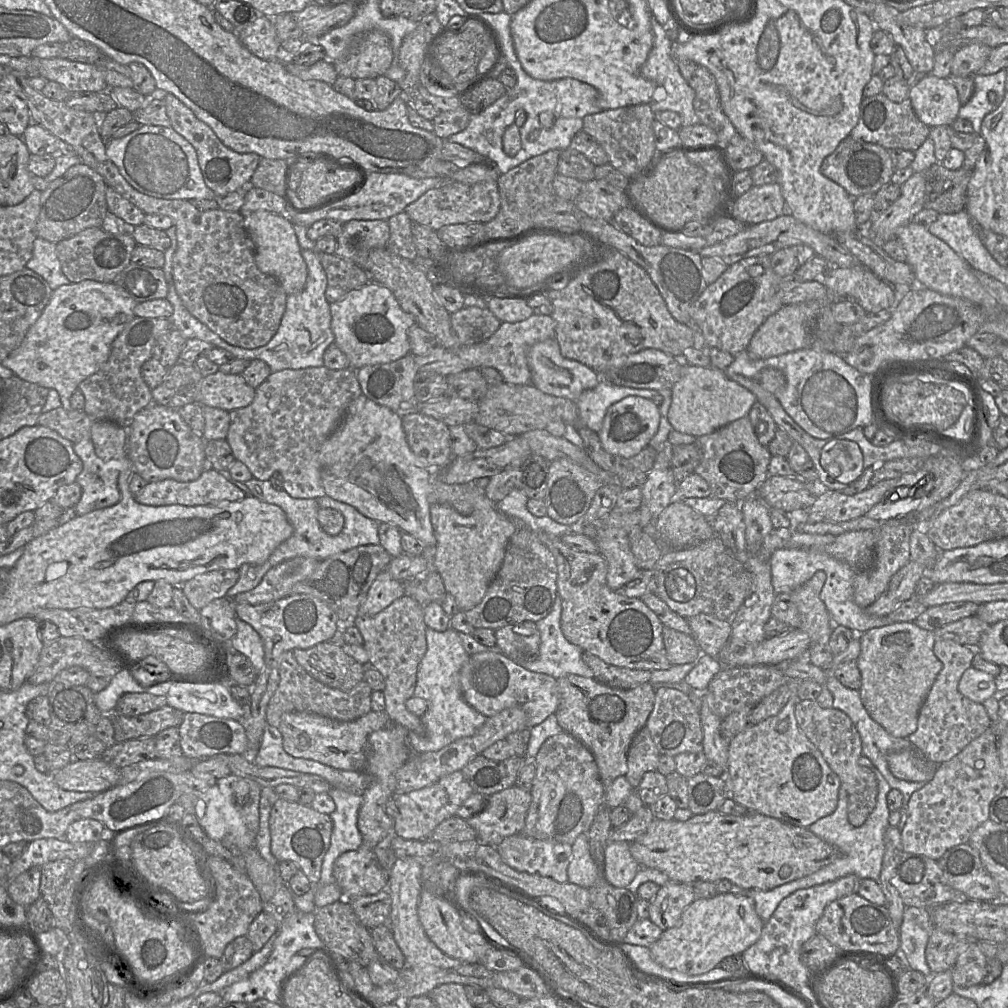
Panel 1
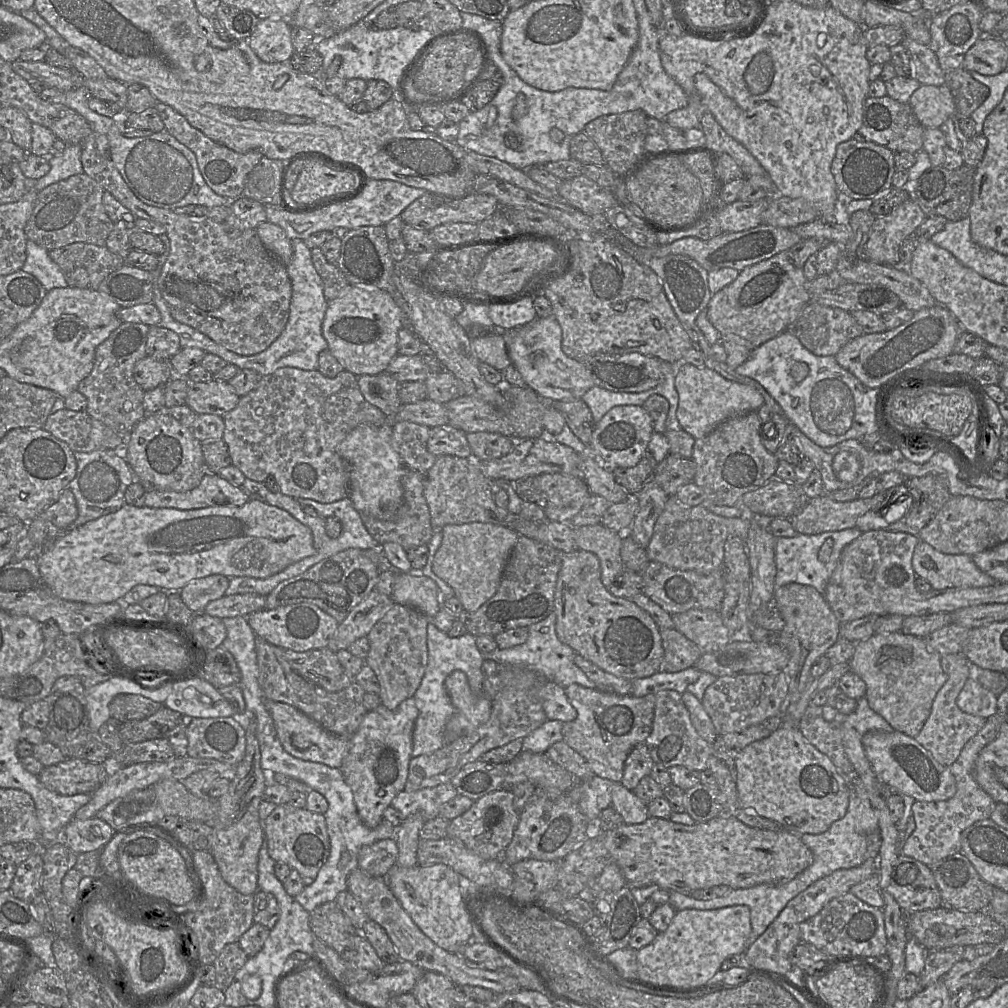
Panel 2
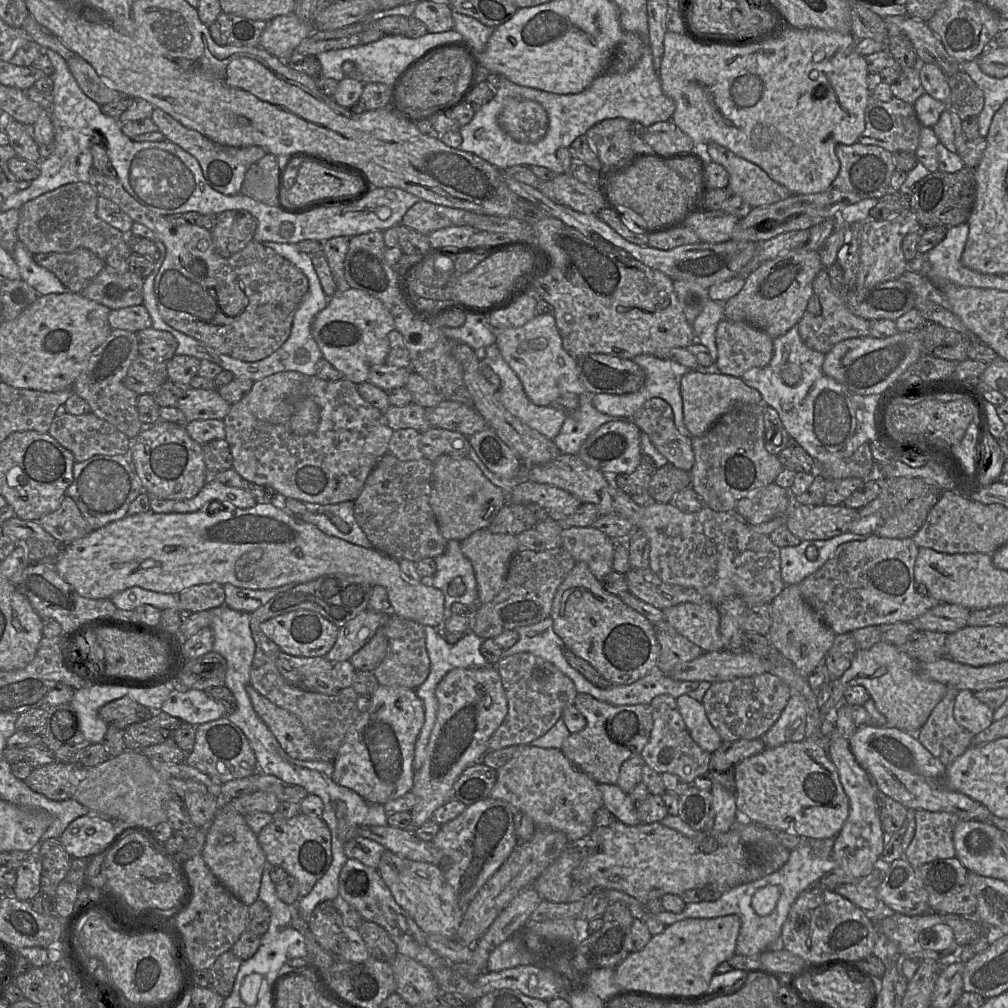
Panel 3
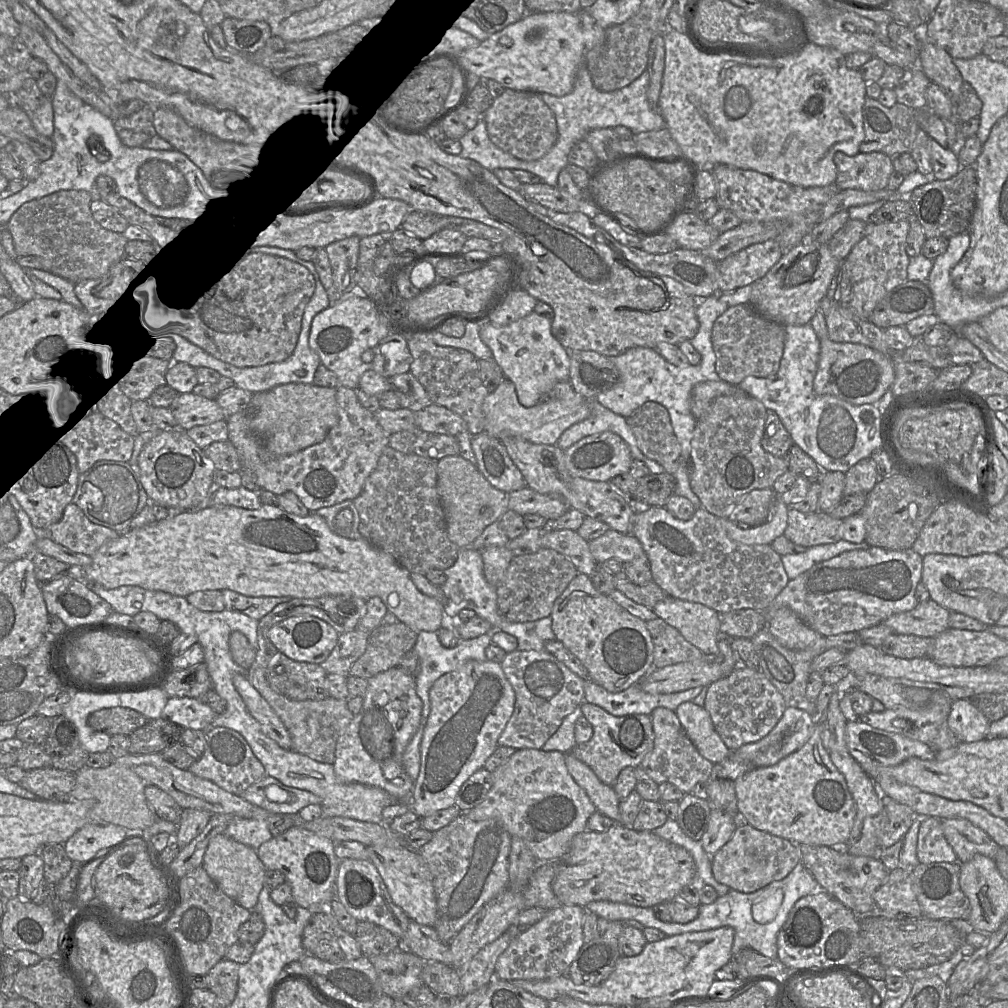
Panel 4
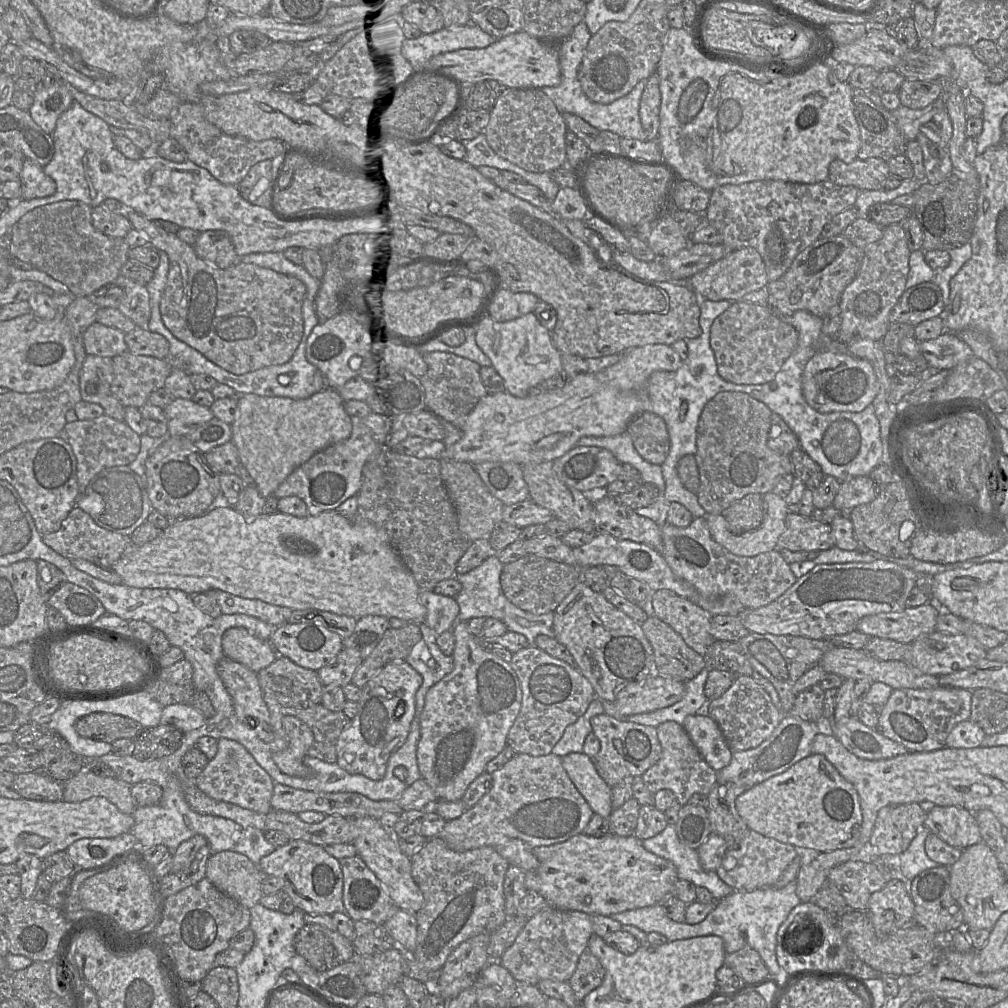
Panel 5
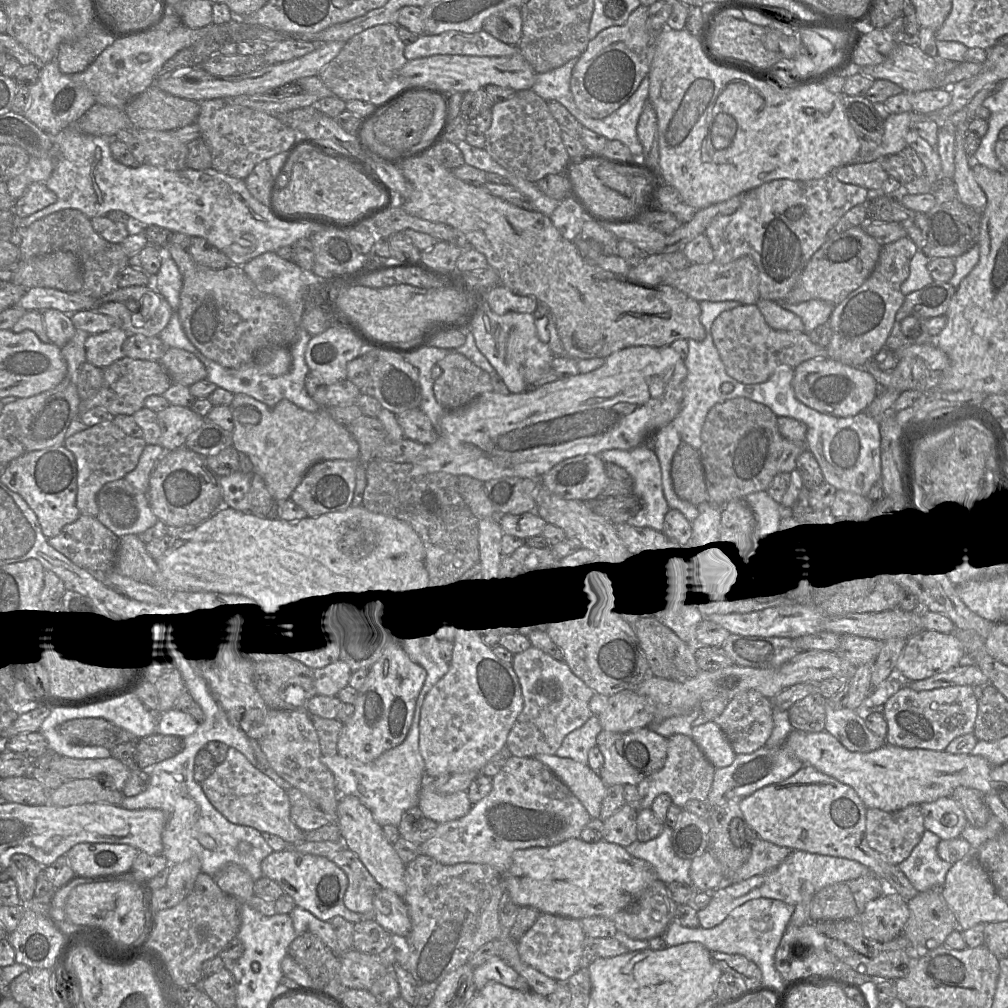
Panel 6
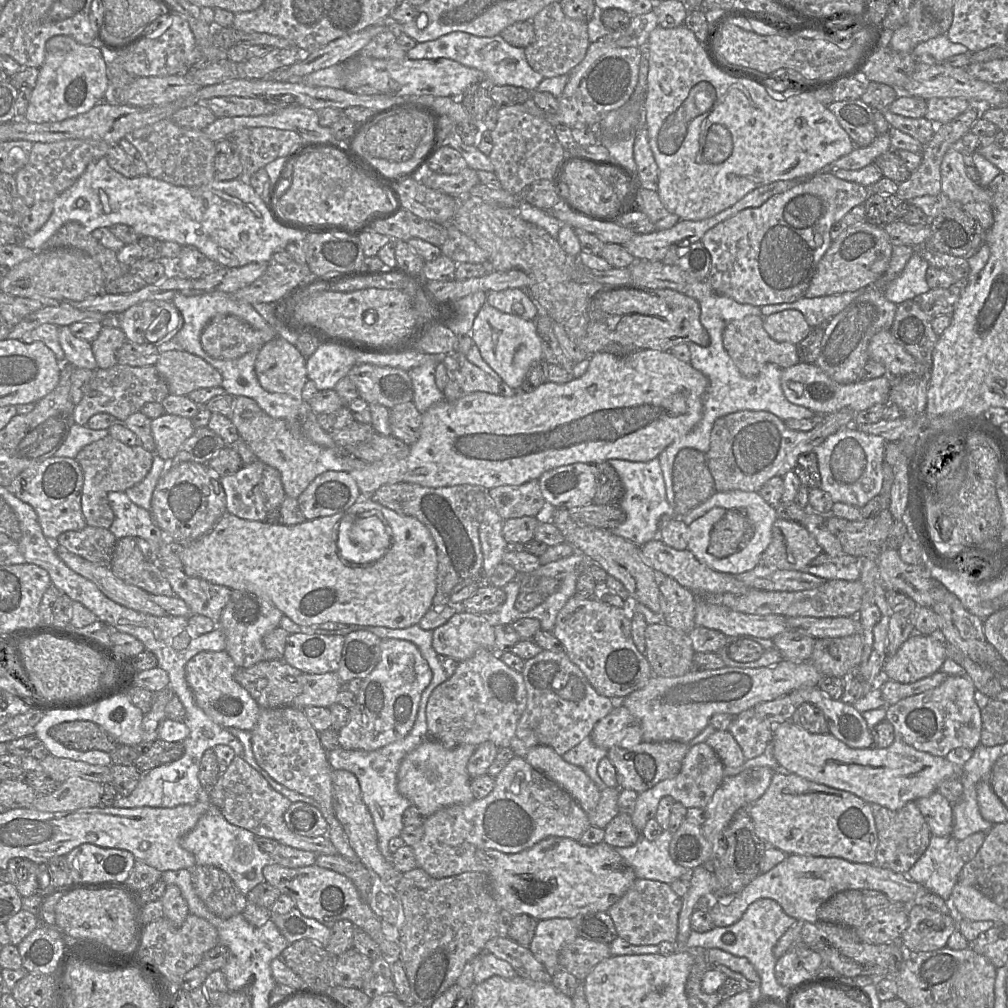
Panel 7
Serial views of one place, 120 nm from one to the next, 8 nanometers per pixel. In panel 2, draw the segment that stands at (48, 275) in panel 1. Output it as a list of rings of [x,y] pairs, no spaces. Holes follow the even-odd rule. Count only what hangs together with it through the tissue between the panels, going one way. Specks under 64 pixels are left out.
[[[28,239],[26,260],[21,270],[37,278],[47,291],[68,287],[60,267],[50,258],[48,251]]]

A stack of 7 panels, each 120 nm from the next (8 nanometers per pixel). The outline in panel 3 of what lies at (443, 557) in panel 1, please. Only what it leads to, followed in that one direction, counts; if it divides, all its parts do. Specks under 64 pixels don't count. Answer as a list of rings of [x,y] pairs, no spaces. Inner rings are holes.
[[[480,529],[460,542],[463,554],[473,565],[479,605],[490,602],[504,587],[510,560],[520,549],[516,536],[511,533],[492,533],[488,529]]]

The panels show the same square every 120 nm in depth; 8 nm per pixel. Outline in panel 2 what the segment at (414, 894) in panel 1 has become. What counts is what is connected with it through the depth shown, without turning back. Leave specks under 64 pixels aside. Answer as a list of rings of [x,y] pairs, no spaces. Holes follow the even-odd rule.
[[[416,813],[407,817],[397,827],[395,840],[398,847],[396,865],[404,868],[417,865],[417,848],[420,841],[419,831],[425,820],[421,814]]]

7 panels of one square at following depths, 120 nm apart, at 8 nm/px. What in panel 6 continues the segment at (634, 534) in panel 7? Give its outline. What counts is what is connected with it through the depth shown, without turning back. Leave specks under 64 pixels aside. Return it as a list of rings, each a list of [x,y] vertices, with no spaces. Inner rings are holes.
[[[644,443],[630,450],[605,450],[599,456],[604,462],[617,464],[630,474],[633,479],[632,494],[642,501],[642,508],[626,523],[636,527],[650,527],[662,530],[664,517],[670,508],[663,493],[660,463],[652,449]]]

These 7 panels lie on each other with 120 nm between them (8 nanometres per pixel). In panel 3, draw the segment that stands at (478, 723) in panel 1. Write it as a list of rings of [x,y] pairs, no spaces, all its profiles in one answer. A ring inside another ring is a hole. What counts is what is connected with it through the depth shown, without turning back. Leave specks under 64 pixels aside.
[[[425,626],[425,641],[430,660],[430,671],[426,680],[415,689],[416,695],[424,704],[424,723],[414,746],[413,773],[422,767],[426,757],[426,747],[438,710],[438,700],[436,698],[435,690],[439,682],[449,671],[455,668],[480,668],[489,664],[480,651],[484,639],[478,637],[473,632],[465,633],[458,642],[451,644],[444,639],[442,628],[437,629],[432,626]]]

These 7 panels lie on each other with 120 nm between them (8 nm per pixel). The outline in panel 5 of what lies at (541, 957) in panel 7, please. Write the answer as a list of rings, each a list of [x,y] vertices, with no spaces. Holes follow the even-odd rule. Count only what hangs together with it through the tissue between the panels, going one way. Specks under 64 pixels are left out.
[[[548,907],[527,921],[499,962],[516,980],[527,984],[537,985],[544,979],[569,982],[592,934],[591,915]]]

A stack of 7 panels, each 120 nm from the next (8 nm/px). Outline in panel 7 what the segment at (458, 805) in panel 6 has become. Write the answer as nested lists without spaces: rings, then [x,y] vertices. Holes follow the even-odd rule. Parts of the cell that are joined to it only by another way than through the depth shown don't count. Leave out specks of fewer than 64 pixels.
[[[428,736],[401,760],[396,776],[398,792],[425,817],[446,806],[472,802],[472,779],[467,772],[467,764],[476,747],[472,744],[462,744],[453,749],[446,749]]]

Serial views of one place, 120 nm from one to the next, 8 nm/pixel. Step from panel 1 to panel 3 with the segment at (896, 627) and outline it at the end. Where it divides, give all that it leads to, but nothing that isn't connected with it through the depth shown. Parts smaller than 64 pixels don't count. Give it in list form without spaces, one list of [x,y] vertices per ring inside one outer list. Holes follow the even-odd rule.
[[[880,641],[870,649],[858,650],[852,657],[850,667],[843,675],[833,681],[827,680],[832,686],[831,695],[828,701],[821,707],[822,721],[825,718],[833,717],[838,707],[843,704],[844,692],[851,686],[863,686],[869,693],[870,699],[874,702],[877,710],[885,716],[887,726],[902,731],[916,734],[928,720],[935,706],[941,701],[947,692],[948,687],[940,682],[932,681],[919,673],[919,662],[915,661],[892,644]]]

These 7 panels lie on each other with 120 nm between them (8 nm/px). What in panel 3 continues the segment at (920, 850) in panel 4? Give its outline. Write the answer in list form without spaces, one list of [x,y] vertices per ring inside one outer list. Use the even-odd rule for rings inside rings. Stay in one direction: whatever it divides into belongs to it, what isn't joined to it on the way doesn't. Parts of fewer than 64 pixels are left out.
[[[915,810],[916,831],[905,851],[905,859],[915,868],[936,860],[956,857],[955,826],[962,819],[948,812]]]

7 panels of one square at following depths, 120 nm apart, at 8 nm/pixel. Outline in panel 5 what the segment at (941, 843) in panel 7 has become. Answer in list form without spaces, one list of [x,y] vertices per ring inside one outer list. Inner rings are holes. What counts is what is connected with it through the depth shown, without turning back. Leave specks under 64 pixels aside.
[[[923,824],[909,847],[899,855],[899,877],[903,880],[911,881],[922,871],[939,866],[925,852],[925,840],[930,832],[930,829]]]

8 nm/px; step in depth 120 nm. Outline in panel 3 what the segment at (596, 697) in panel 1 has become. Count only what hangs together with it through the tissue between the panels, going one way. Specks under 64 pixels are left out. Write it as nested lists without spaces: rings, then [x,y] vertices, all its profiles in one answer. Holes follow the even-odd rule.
[[[578,693],[574,706],[586,719],[586,726],[577,733],[571,733],[560,749],[570,762],[598,784],[617,784],[620,768],[629,758],[641,755],[650,739],[653,728],[651,706],[647,704],[616,706],[602,702],[586,693]]]

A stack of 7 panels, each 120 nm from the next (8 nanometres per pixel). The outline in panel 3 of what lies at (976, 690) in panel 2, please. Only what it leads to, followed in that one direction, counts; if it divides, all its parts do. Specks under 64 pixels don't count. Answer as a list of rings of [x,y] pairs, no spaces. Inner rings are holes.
[[[970,690],[959,691],[954,703],[956,722],[974,736],[988,728],[994,711],[980,702]]]

